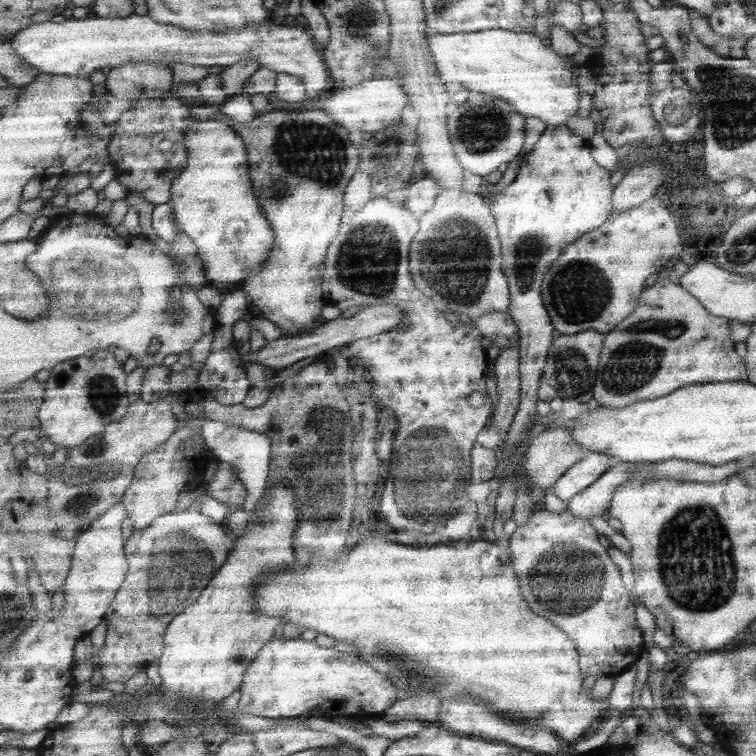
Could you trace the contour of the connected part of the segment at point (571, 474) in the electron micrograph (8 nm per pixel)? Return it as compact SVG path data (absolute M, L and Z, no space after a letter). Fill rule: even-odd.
M589 454L581 462L573 464L547 492L555 494L559 500L569 502L571 496L581 494L589 484L599 480L599 476L605 474L607 468L615 462L617 462L615 458L605 454Z

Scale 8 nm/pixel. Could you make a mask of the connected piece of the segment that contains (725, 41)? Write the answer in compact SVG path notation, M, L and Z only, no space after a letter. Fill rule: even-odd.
M689 10L689 20L691 20L691 30L697 36L697 40L709 50L713 50L717 56L721 58L743 58L745 56L747 38L723 38L715 34L707 18L703 18L699 12L693 12L693 10Z

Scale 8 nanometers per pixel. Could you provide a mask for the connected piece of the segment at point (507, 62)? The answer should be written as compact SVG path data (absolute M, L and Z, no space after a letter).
M483 30L469 34L437 34L429 36L429 52L451 94L469 88L479 94L503 98L517 114L539 118L547 126L565 126L567 118L579 112L579 84L573 80L571 72L575 64L567 56L557 54L551 46L541 44L535 32Z

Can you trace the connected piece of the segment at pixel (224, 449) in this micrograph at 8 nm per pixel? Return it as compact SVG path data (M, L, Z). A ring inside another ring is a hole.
M191 410L187 414L193 414L197 418L203 420L203 438L207 440L207 448L211 452L211 456L217 460L217 462L223 462L223 464L231 464L237 474L239 474L239 482L249 490L249 496L247 496L247 502L243 506L243 510L247 510L249 514L255 510L259 498L263 494L267 494L267 480L269 480L269 474L271 474L271 460L273 460L273 440L269 434L263 434L263 432L253 432L253 430L245 430L241 426L231 426L227 422L213 422L213 420L207 420L203 416L203 412L197 412L197 410Z

